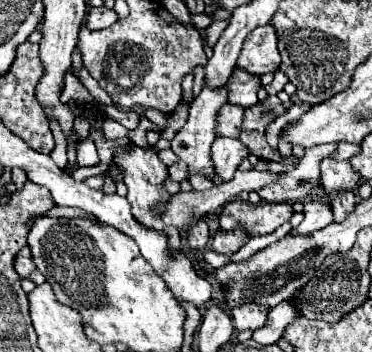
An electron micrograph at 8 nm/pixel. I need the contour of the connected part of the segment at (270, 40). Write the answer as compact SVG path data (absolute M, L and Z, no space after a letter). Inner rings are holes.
M271 24L259 26L243 42L237 66L251 74L265 74L277 70L281 64L281 54L277 48L277 32Z

